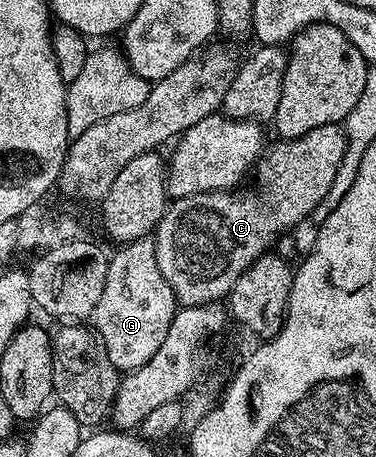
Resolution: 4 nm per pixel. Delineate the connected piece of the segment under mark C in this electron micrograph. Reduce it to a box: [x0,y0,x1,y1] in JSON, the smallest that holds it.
[154,124,348,307]

